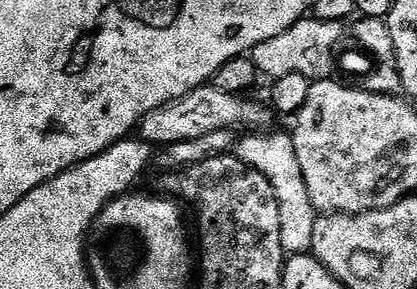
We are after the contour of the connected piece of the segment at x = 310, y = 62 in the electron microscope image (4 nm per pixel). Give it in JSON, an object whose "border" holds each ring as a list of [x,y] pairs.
{"border":[[[313,16],[302,18],[292,24],[288,32],[280,32],[280,36],[264,40],[264,44],[253,50],[252,59],[257,73],[262,76],[267,74],[267,79],[270,80],[293,74],[311,80],[329,79],[336,70],[336,51],[339,49],[338,41],[342,38],[342,29],[344,26],[340,22],[325,22]]]}

